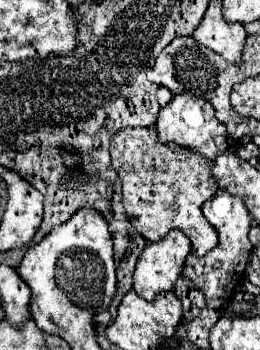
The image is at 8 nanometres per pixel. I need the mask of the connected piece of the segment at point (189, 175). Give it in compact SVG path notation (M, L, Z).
M124 128L110 144L112 168L122 180L124 208L132 226L150 242L162 240L170 230L184 232L192 242L192 254L204 256L218 244L214 226L204 218L202 204L218 190L210 174L210 160L192 154L178 144L162 144L156 128Z

